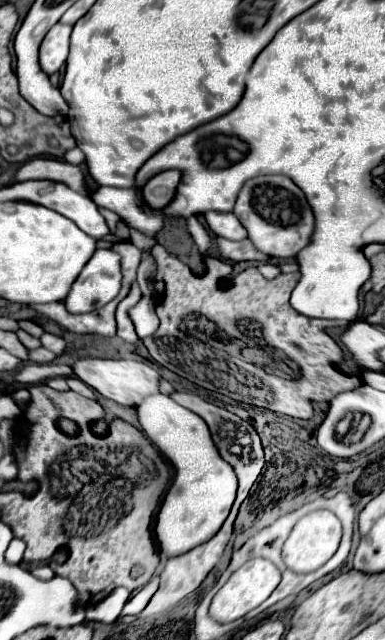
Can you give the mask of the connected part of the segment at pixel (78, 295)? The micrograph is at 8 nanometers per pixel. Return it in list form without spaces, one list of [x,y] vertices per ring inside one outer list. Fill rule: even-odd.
[[[95,250],[65,298],[65,306],[73,314],[93,312],[111,302],[121,290],[119,254],[111,250]]]

